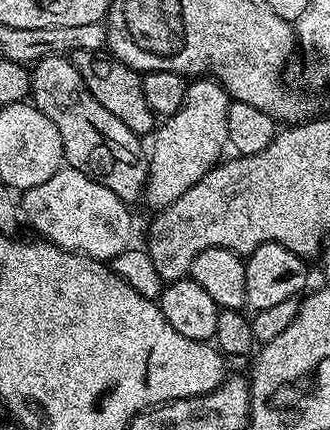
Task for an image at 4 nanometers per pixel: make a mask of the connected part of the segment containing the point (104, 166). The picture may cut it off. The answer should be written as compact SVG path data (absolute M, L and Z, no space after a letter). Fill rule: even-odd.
M70 56L46 57L34 62L30 70L31 92L30 100L53 121L61 133L61 143L64 145L63 160L68 166L101 183L101 187L109 187L128 203L144 196L147 187L147 167L149 153L141 142L140 134L129 131L117 115L105 111L97 99L85 87L85 79L73 67Z

